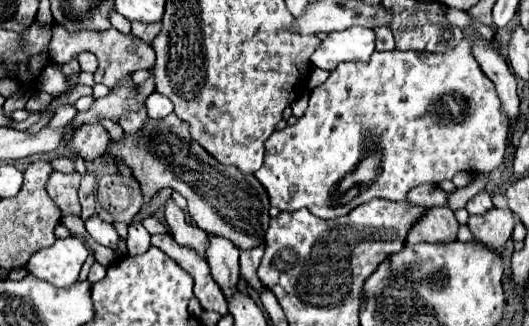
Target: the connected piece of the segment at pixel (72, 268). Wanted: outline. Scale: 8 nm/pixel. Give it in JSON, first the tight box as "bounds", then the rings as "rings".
{"bounds":[27,234,89,288],"rings":[[[71,234],[67,238],[57,238],[53,246],[35,252],[27,262],[27,268],[33,276],[47,280],[57,288],[67,288],[77,282],[87,256],[89,248],[85,240]]]}

